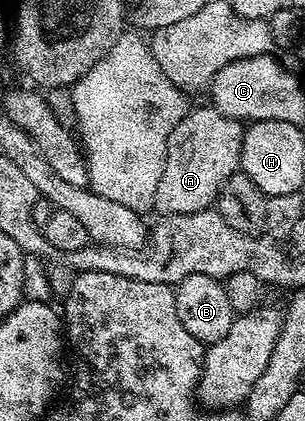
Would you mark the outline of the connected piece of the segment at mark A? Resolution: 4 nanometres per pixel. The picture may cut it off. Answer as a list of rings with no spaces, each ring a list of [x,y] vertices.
[[[211,105],[192,106],[167,139],[167,164],[161,181],[157,185],[154,210],[160,211],[160,216],[163,217],[192,215],[198,211],[208,210],[218,200],[227,178],[240,170],[239,158],[241,157],[244,130],[244,124],[240,120],[223,116]]]

